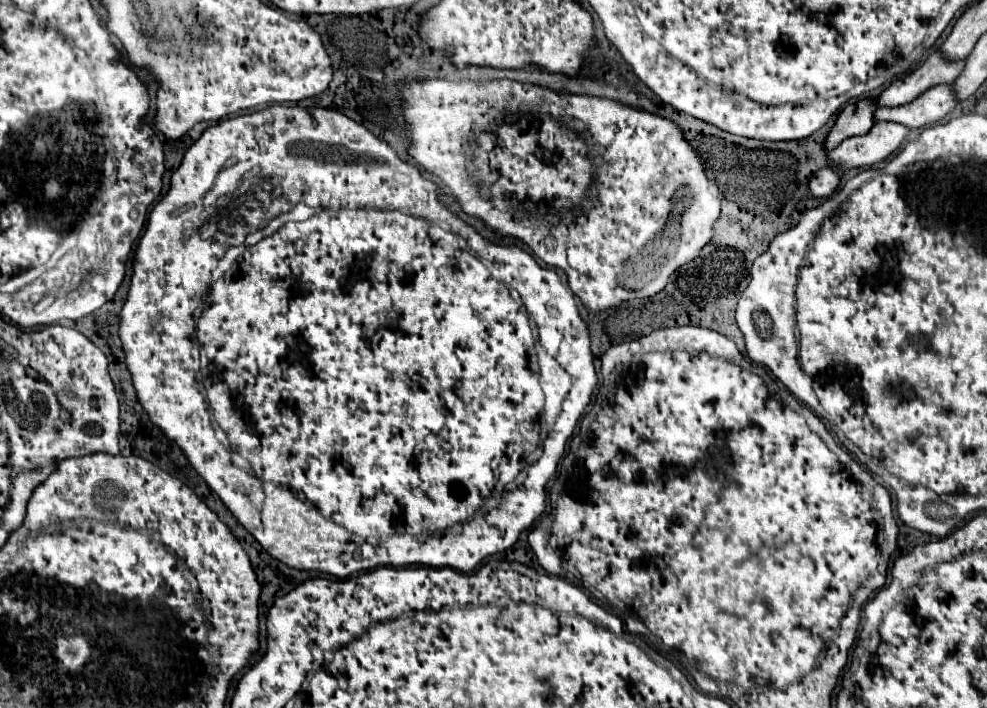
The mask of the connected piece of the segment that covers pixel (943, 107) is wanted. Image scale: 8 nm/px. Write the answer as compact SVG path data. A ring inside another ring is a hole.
M937 85L925 91L921 97L917 97L917 101L911 101L909 105L877 109L873 121L893 121L909 129L927 127L929 123L937 123L957 105L957 101L953 101L955 99L953 89L949 87L951 85Z

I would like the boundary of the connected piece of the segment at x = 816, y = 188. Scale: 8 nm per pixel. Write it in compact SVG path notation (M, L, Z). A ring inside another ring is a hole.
M823 167L817 171L817 175L809 181L809 191L813 197L823 199L835 193L837 185L839 185L839 171L833 171L833 167Z

